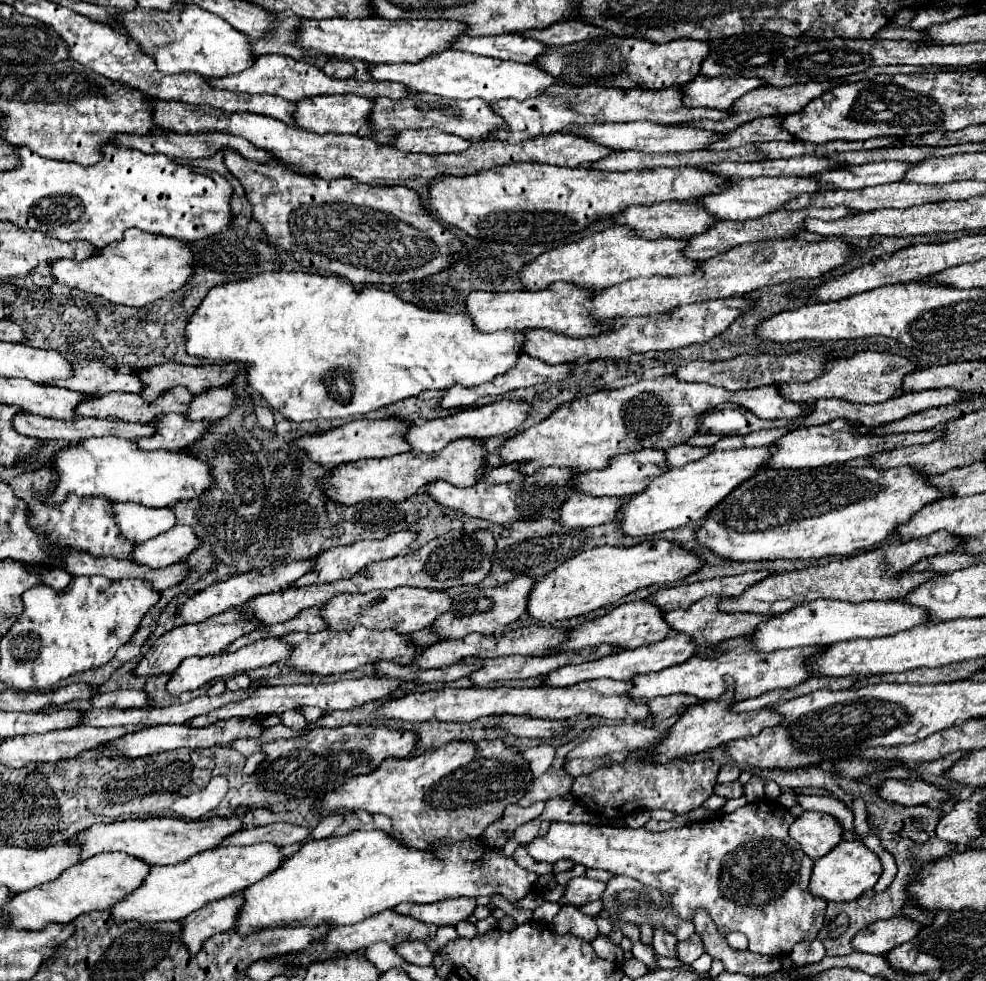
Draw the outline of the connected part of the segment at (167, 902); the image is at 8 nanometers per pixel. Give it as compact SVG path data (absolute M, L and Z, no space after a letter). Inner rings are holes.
M257 843L247 847L209 849L205 853L199 853L197 857L191 857L181 865L165 865L165 867L155 865L147 875L145 883L139 889L135 889L135 893L131 893L127 899L109 909L109 913L113 913L117 921L129 921L129 919L177 921L201 909L209 901L229 897L233 893L239 893L241 889L255 885L257 881L265 879L269 873L279 869L285 857L287 855L281 853L281 847L273 843Z

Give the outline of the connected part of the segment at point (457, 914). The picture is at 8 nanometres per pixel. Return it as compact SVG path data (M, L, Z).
M445 899L445 901L437 901L437 903L401 903L397 905L393 911L401 913L401 915L411 915L417 917L419 921L425 923L433 923L433 925L457 925L461 921L467 921L473 911L475 911L477 903L473 901L465 901L465 899Z

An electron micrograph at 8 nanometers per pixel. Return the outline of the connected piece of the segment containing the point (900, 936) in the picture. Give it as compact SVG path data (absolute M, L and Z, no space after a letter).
M891 917L891 919L875 921L867 929L855 935L853 947L855 951L885 955L893 947L911 941L911 937L917 937L917 933L921 933L923 927L925 927L923 923L911 921L909 917Z

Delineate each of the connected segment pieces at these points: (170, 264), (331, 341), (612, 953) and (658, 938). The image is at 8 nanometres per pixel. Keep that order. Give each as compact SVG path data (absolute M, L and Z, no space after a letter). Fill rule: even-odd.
M129 229L125 231L123 241L117 245L107 245L101 255L83 261L61 259L55 261L51 269L53 277L67 287L77 287L85 293L101 295L109 303L143 307L157 299L165 299L191 281L193 253L183 241L171 237L153 237L149 233L141 233L139 229Z
M263 273L257 275L253 279L247 281L237 281L237 283L229 283L229 285L219 285L217 289L211 289L205 297L205 301L199 305L199 309L193 313L189 325L187 325L187 353L189 355L197 355L203 359L211 359L217 363L249 363L247 367L247 375L249 375L249 383L251 387L261 393L261 397L275 409L279 411L285 419L289 421L311 421L317 417L323 419L335 419L335 417L357 417L357 415L365 415L369 411L387 407L391 403L397 403L401 399L407 397L415 397L421 391L427 389L449 389L453 385L481 385L491 381L493 377L507 373L509 369L515 367L521 349L523 349L523 341L525 341L525 331L495 331L495 333L481 333L473 319L469 315L451 315L451 313L435 313L435 311L427 311L427 309L419 309L413 303L405 303L401 301L397 295L381 291L377 287L363 287L363 289L355 289L351 283L339 279L339 277L323 277L323 275L311 275L311 273ZM337 373L347 373L349 375L349 395L341 397L341 393L337 391L335 379Z
M597 935L597 939L593 939L591 945L599 957L607 961L621 961L621 947L611 943L605 935Z
M655 929L655 951L659 955L677 959L677 939L669 933L665 933L663 929Z

